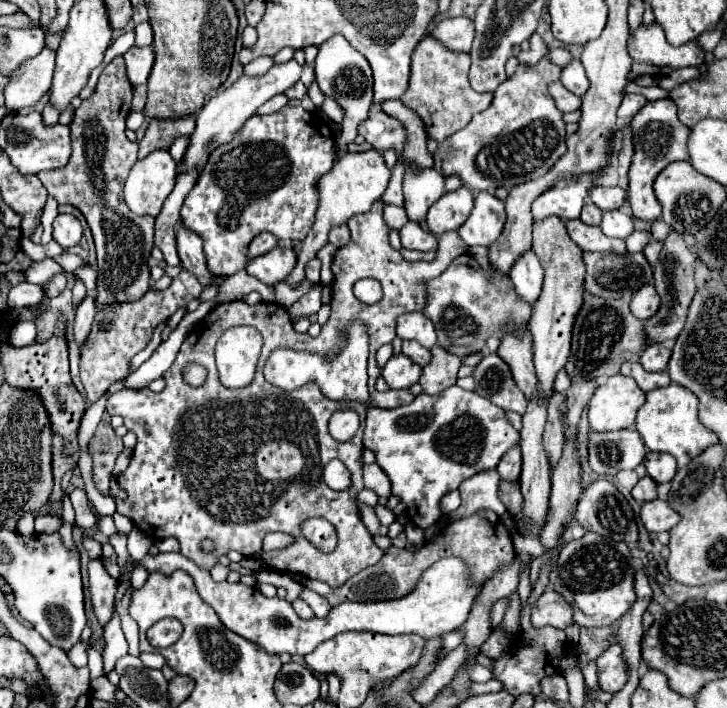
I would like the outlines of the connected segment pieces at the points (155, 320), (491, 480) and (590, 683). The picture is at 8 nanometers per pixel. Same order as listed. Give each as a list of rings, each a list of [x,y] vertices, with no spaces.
[[[181,268],[179,276],[175,276],[171,286],[165,290],[161,290],[161,292],[149,290],[137,302],[103,306],[101,310],[97,310],[91,334],[85,342],[85,346],[81,348],[81,364],[79,364],[81,384],[85,386],[87,402],[89,404],[97,402],[115,380],[127,376],[129,360],[149,344],[153,330],[157,326],[165,324],[179,308],[187,306],[193,298],[197,298],[201,294],[201,290],[203,290],[203,286],[197,282],[197,278],[193,278],[193,274],[189,270]]]
[[[483,470],[477,472],[475,476],[467,478],[461,482],[459,492],[461,492],[461,506],[449,514],[455,520],[469,516],[481,508],[491,508],[499,517],[503,516],[507,510],[503,502],[497,498],[497,488],[499,488],[499,474],[497,470]]]
[[[589,660],[589,662],[581,668],[581,672],[583,672],[583,678],[585,678],[587,688],[599,690],[599,686],[597,686],[597,668],[595,668],[595,660]]]

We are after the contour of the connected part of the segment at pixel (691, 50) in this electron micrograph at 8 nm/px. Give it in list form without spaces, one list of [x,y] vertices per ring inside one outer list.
[[[653,22],[649,26],[641,24],[629,36],[629,40],[627,40],[627,52],[629,52],[631,60],[633,60],[633,70],[629,70],[629,74],[627,74],[629,80],[635,80],[637,76],[659,78],[659,76],[663,76],[669,70],[677,70],[677,68],[685,68],[685,66],[699,66],[705,60],[705,52],[699,46],[697,40],[687,42],[687,44],[681,44],[681,46],[671,46],[667,42],[667,38],[665,38],[665,32],[663,32],[661,24],[657,24],[657,22]]]

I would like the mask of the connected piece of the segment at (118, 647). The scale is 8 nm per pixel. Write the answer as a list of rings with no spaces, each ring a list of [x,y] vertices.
[[[117,614],[109,622],[109,626],[105,626],[103,640],[105,640],[105,646],[103,646],[103,672],[107,676],[113,670],[117,658],[128,654],[128,643],[125,640],[125,636],[123,636],[121,622],[119,622]]]

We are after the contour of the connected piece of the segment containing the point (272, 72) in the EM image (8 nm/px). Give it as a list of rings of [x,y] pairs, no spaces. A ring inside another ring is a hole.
[[[291,58],[289,62],[283,62],[283,64],[277,64],[277,66],[269,68],[269,72],[263,74],[263,76],[257,76],[257,78],[241,76],[233,86],[229,86],[229,88],[217,92],[215,96],[211,96],[209,102],[205,102],[205,106],[197,112],[197,122],[195,122],[197,126],[195,126],[195,132],[189,136],[189,146],[187,146],[187,152],[185,152],[183,160],[179,162],[177,174],[189,172],[193,168],[201,174],[207,160],[209,160],[209,154],[213,150],[217,150],[219,146],[231,142],[233,136],[237,134],[237,130],[243,128],[245,120],[249,120],[257,112],[257,108],[263,106],[269,98],[285,92],[289,86],[297,82],[299,74],[301,74],[301,66]]]

